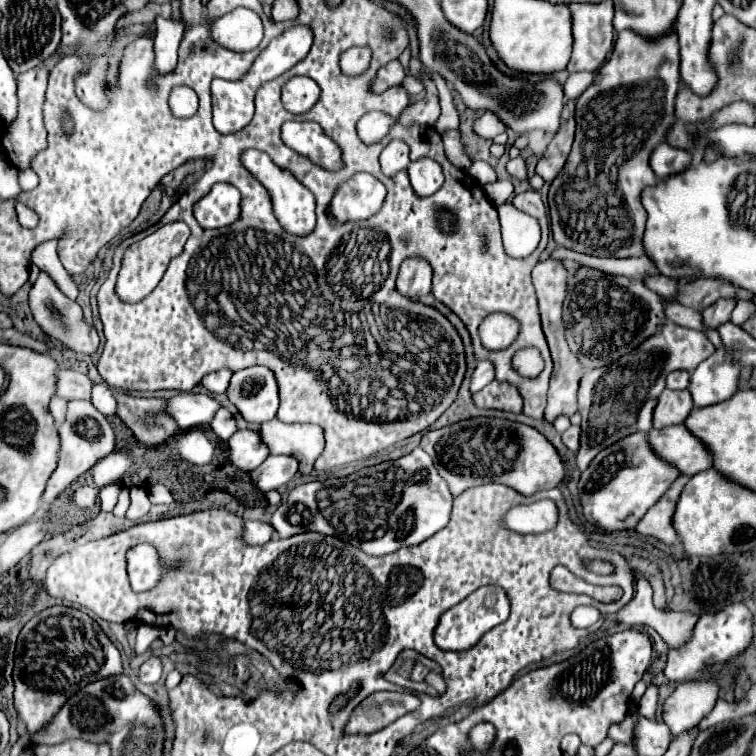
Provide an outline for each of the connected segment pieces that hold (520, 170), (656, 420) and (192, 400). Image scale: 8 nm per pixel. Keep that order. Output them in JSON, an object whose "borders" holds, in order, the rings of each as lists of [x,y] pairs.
{"borders":[[[[521,156],[513,158],[507,162],[507,172],[511,176],[517,176],[517,178],[527,178],[527,170],[525,170],[525,160]]],[[[663,390],[663,394],[659,396],[659,404],[653,412],[653,428],[661,430],[667,426],[683,424],[691,414],[691,410],[693,410],[693,400],[689,390],[683,392]]],[[[189,392],[173,396],[167,404],[167,412],[175,416],[177,424],[183,430],[199,424],[209,424],[219,408],[221,404],[211,394],[189,394]]]]}

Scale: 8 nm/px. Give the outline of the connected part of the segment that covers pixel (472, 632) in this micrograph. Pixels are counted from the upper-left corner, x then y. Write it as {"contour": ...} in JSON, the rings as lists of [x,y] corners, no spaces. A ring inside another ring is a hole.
{"contour":[[[481,586],[473,594],[469,594],[465,600],[443,612],[443,616],[437,622],[435,628],[435,644],[443,650],[467,650],[471,648],[483,632],[497,626],[509,617],[509,598],[507,594],[499,594],[497,586]]]}

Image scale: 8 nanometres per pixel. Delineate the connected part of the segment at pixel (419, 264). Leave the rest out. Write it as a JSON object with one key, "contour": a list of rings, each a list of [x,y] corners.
{"contour":[[[411,256],[405,258],[397,278],[397,290],[409,298],[421,298],[423,294],[431,292],[433,270],[425,258]]]}

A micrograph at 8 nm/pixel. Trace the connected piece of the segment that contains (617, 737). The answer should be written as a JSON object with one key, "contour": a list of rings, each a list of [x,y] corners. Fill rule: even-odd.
{"contour":[[[631,712],[627,714],[627,718],[615,726],[611,726],[611,732],[609,736],[615,740],[615,742],[627,742],[629,738],[633,738],[633,730],[637,726],[637,720],[639,720],[639,714],[637,712]]]}

